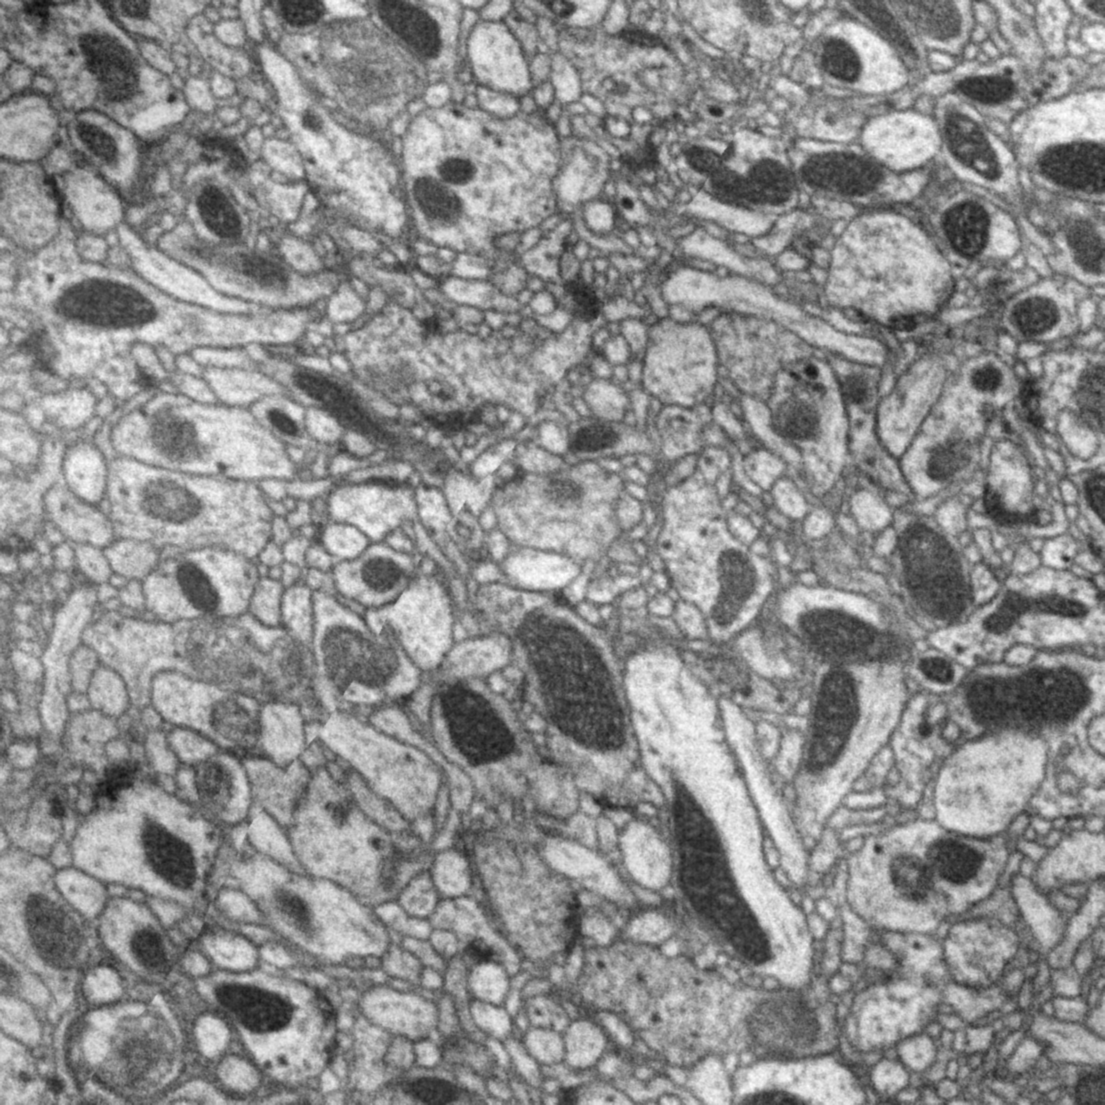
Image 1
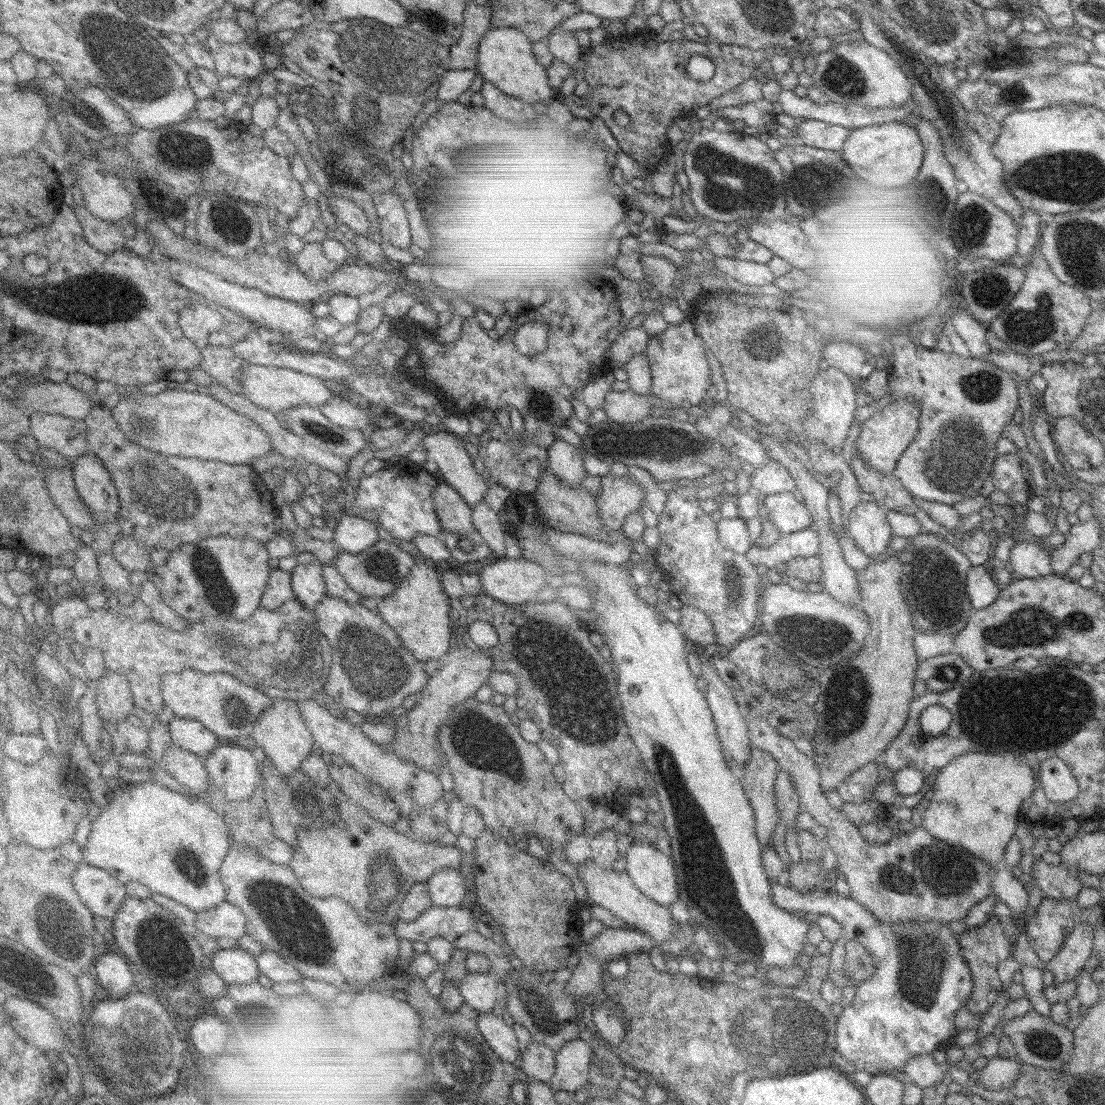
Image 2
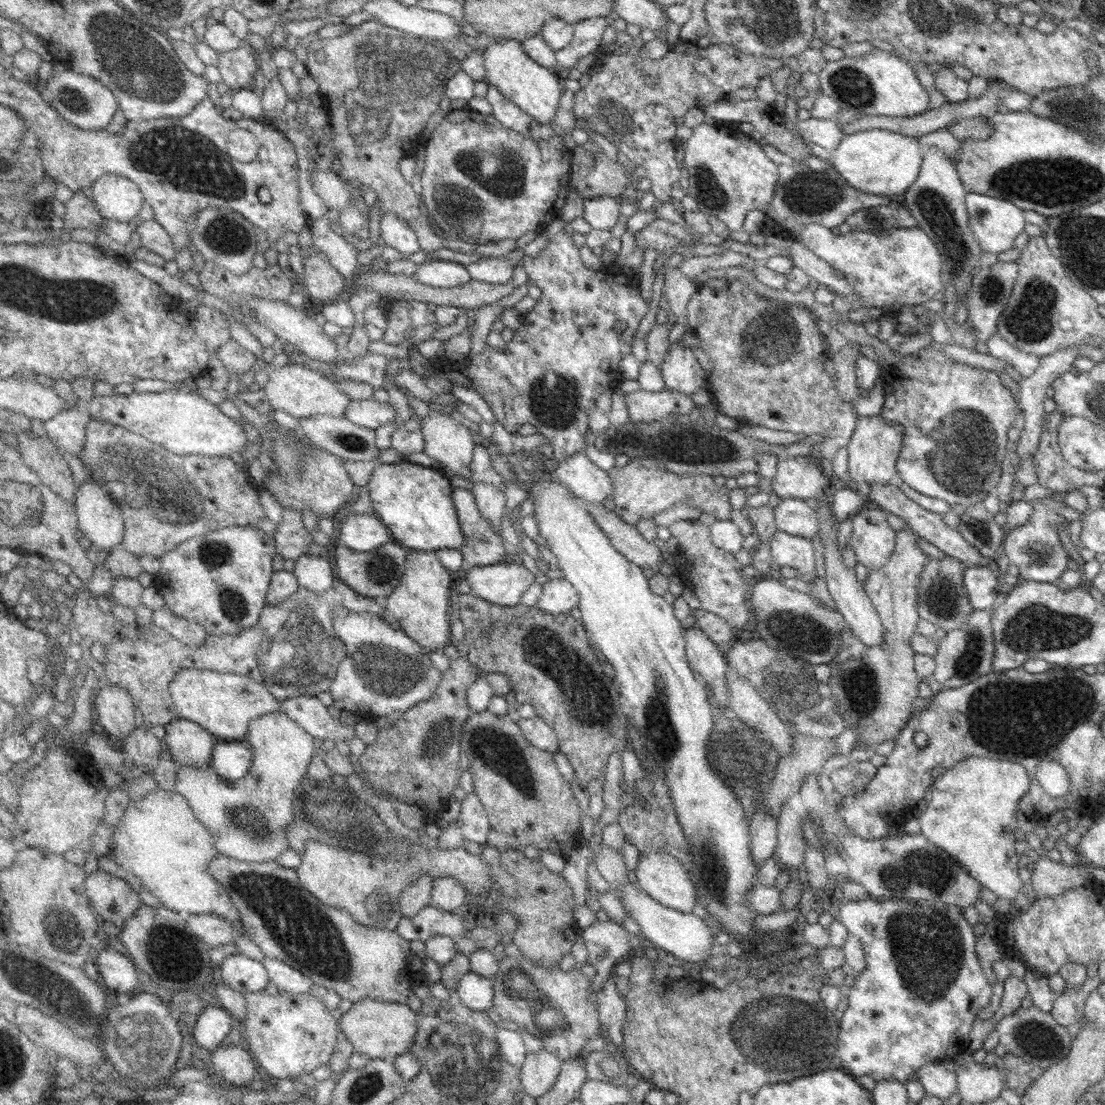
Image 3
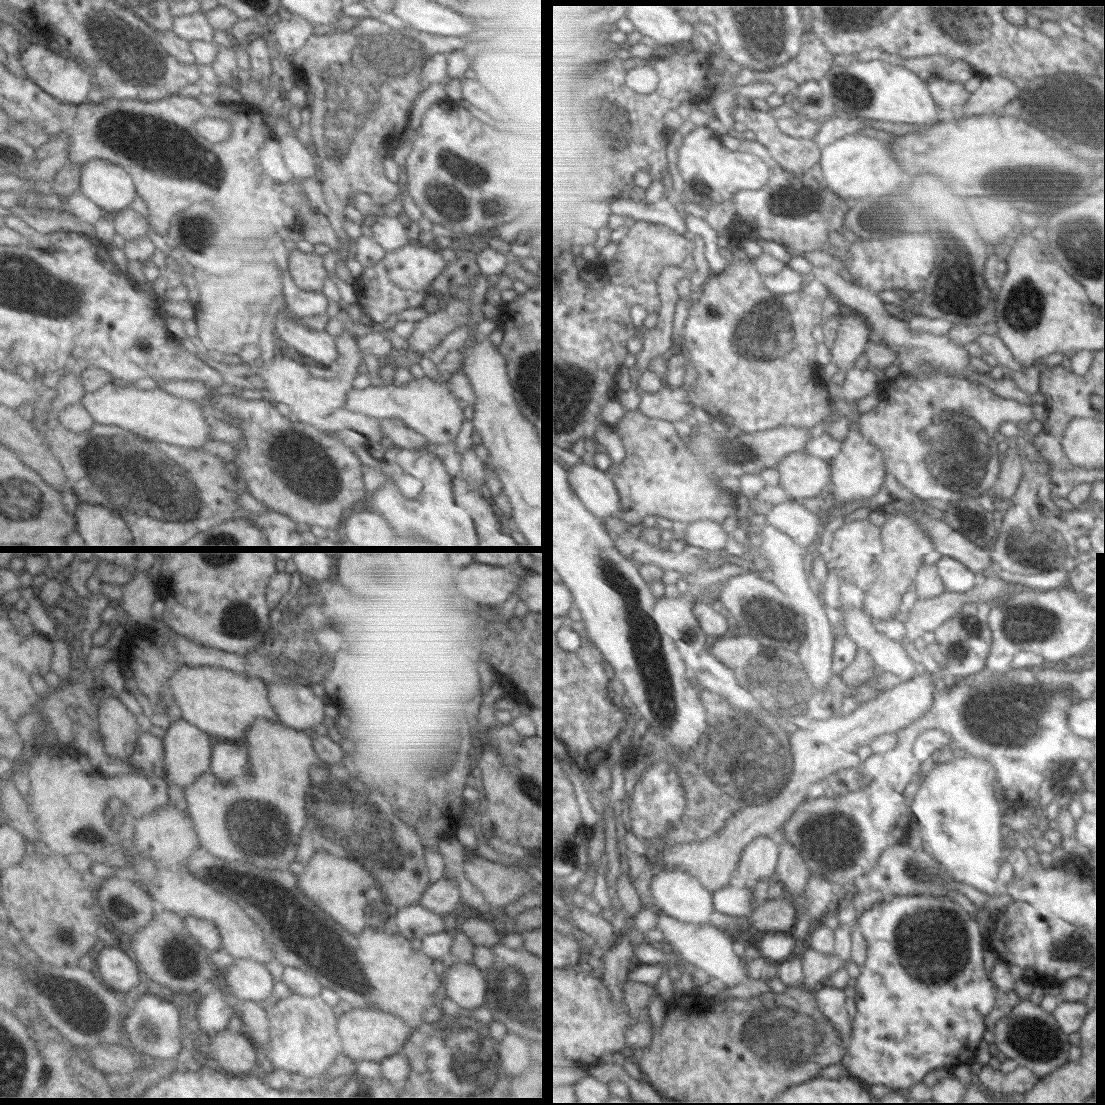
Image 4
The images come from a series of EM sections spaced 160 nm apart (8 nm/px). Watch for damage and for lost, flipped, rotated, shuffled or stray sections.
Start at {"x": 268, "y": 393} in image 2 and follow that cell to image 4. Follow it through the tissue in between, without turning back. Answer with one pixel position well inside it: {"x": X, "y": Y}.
{"x": 293, "y": 388}

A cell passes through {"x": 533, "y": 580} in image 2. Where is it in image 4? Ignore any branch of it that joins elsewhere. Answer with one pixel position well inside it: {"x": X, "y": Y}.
{"x": 486, "y": 585}

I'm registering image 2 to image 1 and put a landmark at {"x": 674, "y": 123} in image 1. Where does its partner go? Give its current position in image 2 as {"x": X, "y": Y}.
{"x": 679, "y": 115}

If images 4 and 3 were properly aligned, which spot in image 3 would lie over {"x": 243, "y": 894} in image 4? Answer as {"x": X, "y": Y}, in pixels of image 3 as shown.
{"x": 245, "y": 896}

